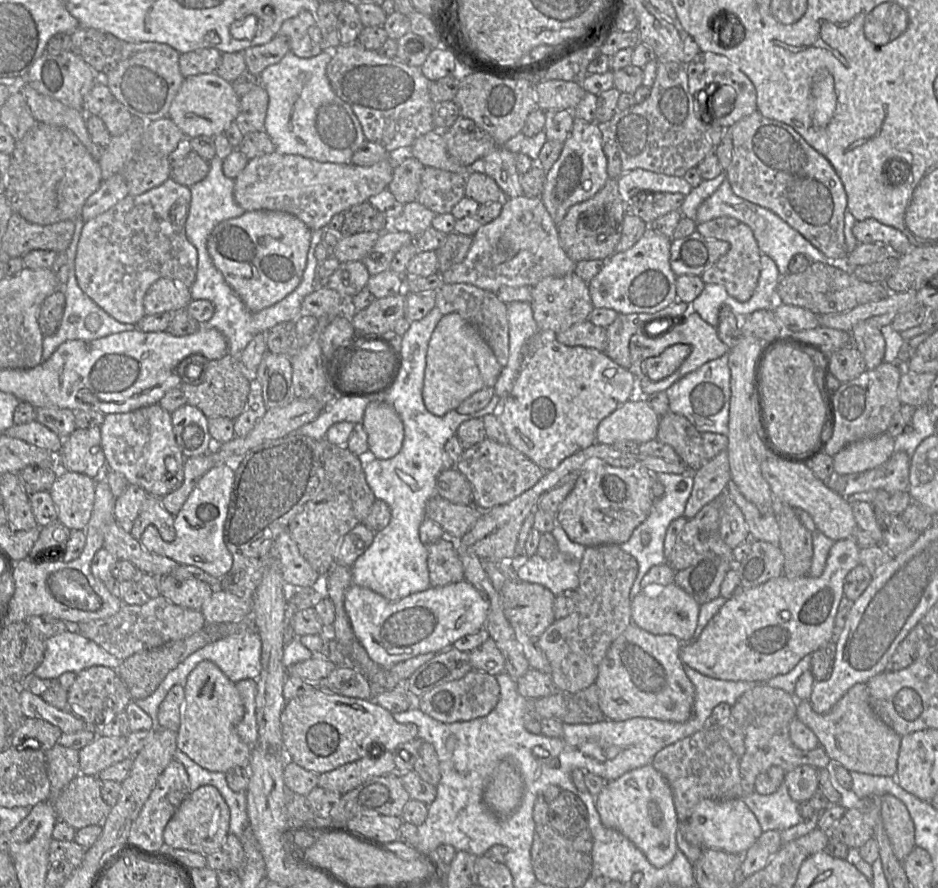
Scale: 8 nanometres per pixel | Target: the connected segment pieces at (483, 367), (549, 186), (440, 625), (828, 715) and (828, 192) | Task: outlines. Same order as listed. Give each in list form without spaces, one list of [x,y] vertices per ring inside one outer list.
[[[457,313],[443,315],[431,335],[426,354],[422,396],[427,410],[436,416],[443,416],[456,409],[473,393],[494,387],[502,368],[475,326]]]
[[[575,118],[559,158],[546,171],[546,181],[540,198],[555,225],[564,219],[572,205],[593,197],[608,180],[607,158],[602,147],[603,135],[604,126]]]
[[[466,580],[441,587],[431,586],[397,601],[390,601],[369,588],[353,584],[346,592],[344,603],[354,635],[370,658],[384,669],[391,669],[397,663],[421,654],[453,648],[458,639],[485,628],[489,610],[488,601]]]
[[[865,683],[853,685],[826,713],[815,712],[808,700],[797,700],[796,718],[809,727],[818,737],[833,764],[840,764],[849,772],[860,772],[876,776],[895,777],[902,736],[886,725],[873,711]]]
[[[758,111],[740,119],[729,130],[733,141],[733,154],[726,170],[732,191],[740,198],[762,206],[777,214],[802,234],[831,262],[842,263],[848,255],[844,226],[847,194],[832,164],[809,145],[790,125],[764,117]]]

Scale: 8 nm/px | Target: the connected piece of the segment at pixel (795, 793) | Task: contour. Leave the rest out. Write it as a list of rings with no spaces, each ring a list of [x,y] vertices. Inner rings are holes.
[[[801,765],[785,773],[784,783],[795,802],[807,801],[815,794],[819,786],[818,769]]]

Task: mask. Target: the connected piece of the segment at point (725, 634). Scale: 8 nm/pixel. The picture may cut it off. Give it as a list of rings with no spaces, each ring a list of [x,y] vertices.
[[[852,540],[834,541],[820,576],[781,575],[726,599],[699,636],[682,644],[682,663],[705,676],[733,681],[764,683],[789,672],[804,656],[831,641],[844,580],[860,564],[859,554]]]

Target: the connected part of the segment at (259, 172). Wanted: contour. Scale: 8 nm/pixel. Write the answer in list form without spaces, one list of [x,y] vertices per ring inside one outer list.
[[[276,151],[248,161],[234,180],[234,199],[245,211],[272,210],[293,214],[311,230],[325,230],[331,218],[387,189],[397,162],[390,157],[371,166],[320,162]]]

